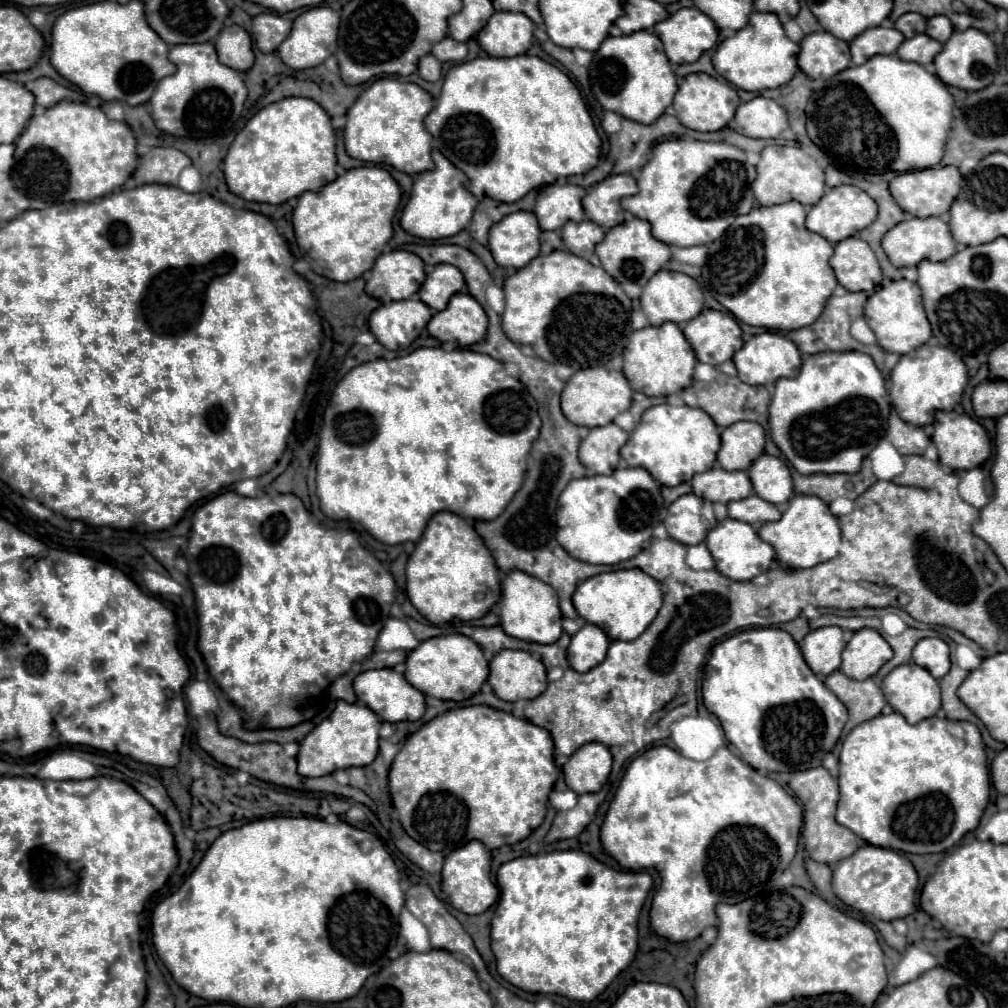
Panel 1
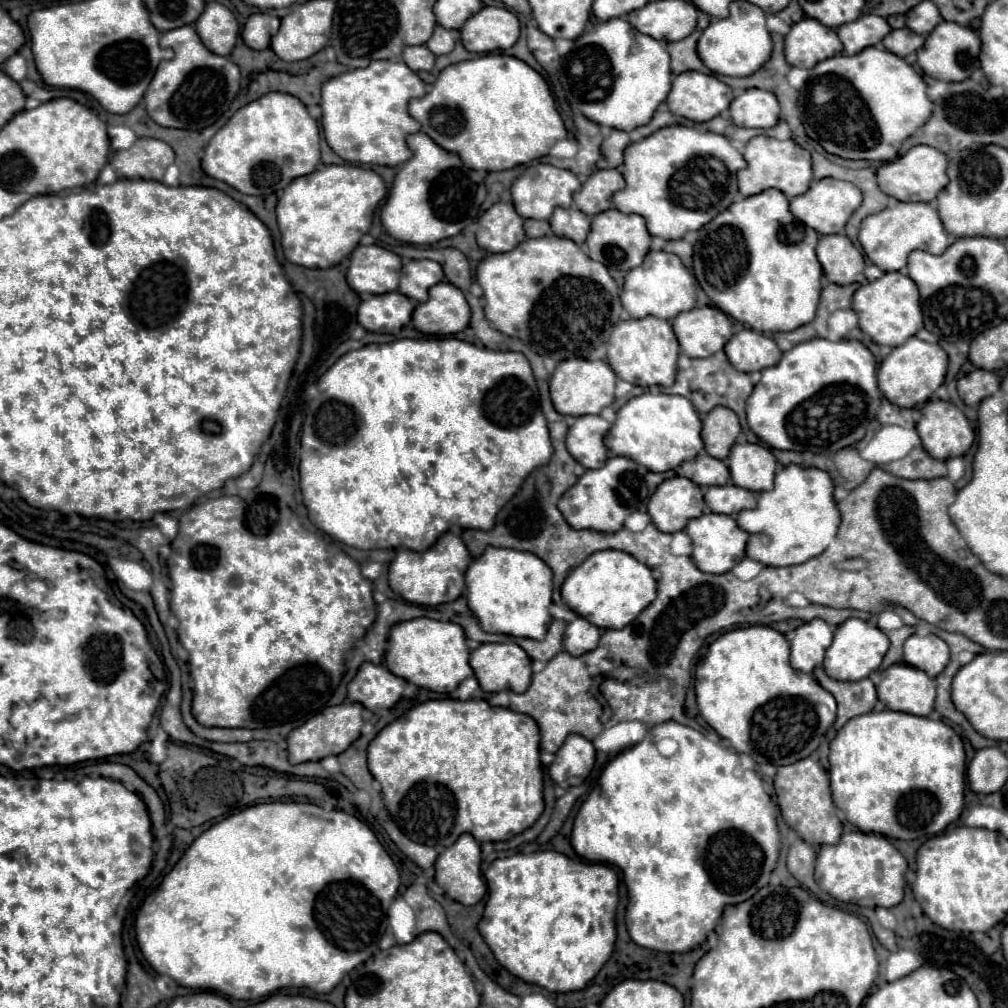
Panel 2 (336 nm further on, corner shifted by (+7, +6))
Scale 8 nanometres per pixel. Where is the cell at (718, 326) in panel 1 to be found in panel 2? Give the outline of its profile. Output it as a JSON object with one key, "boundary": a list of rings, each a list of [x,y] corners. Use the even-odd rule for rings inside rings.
{"boundary":[[[695,307],[673,319],[673,331],[687,357],[711,357],[731,339],[731,321],[717,307]]]}

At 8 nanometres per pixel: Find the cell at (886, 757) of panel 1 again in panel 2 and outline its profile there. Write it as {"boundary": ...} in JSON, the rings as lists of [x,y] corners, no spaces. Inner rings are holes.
{"boundary":[[[897,711],[849,719],[831,741],[833,803],[863,833],[929,839],[959,819],[965,805],[965,749],[953,727]]]}

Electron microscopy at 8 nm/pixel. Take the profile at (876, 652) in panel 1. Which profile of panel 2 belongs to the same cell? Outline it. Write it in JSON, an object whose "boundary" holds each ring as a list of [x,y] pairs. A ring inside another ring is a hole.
{"boundary":[[[847,619],[835,631],[835,639],[825,653],[823,667],[825,667],[825,673],[829,673],[829,677],[833,679],[859,681],[869,677],[869,673],[881,665],[887,649],[889,649],[889,639],[883,631],[879,631],[877,627],[869,625],[863,619]]]}

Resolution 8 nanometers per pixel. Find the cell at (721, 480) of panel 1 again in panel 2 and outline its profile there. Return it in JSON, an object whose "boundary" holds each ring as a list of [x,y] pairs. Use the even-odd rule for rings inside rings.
{"boundary":[[[699,453],[693,461],[685,461],[679,467],[679,475],[689,477],[693,483],[701,487],[711,485],[727,485],[729,483],[729,469],[723,461],[717,461],[715,457],[709,457],[705,453]]]}

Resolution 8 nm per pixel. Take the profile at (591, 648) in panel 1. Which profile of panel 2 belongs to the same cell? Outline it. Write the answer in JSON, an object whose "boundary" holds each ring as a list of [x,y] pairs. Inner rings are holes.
{"boundary":[[[577,617],[575,621],[567,623],[565,635],[563,635],[563,647],[573,657],[579,657],[587,651],[593,651],[599,643],[601,631],[595,625],[589,625],[583,617]]]}

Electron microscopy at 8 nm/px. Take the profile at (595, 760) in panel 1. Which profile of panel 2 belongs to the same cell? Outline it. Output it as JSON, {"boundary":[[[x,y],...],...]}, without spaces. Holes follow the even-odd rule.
{"boundary":[[[569,735],[555,753],[549,777],[563,789],[581,785],[595,765],[595,747],[581,735]]]}

